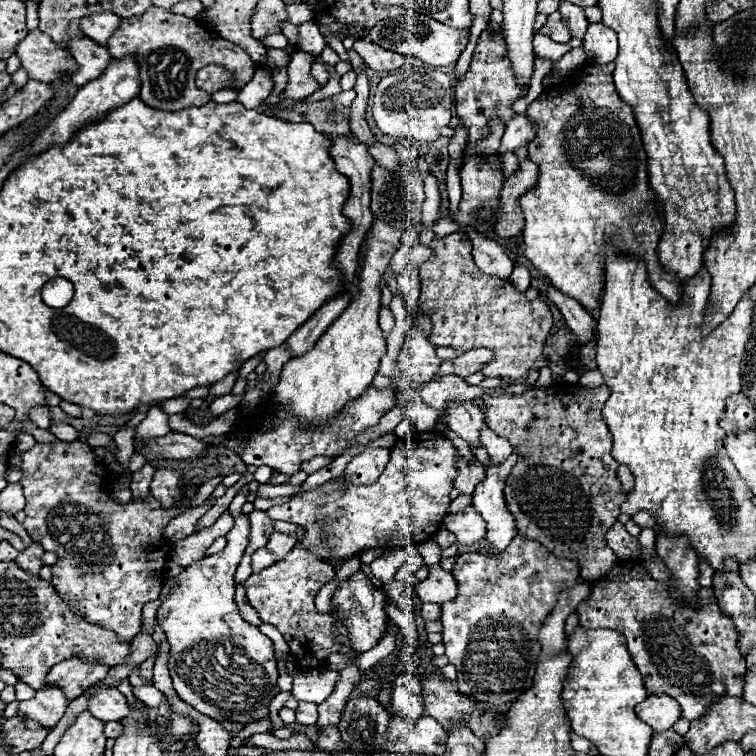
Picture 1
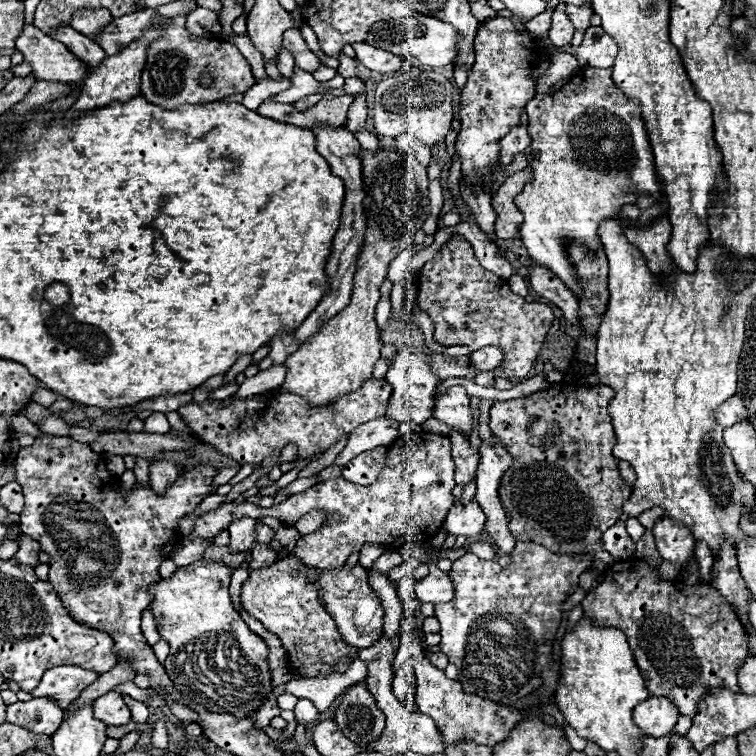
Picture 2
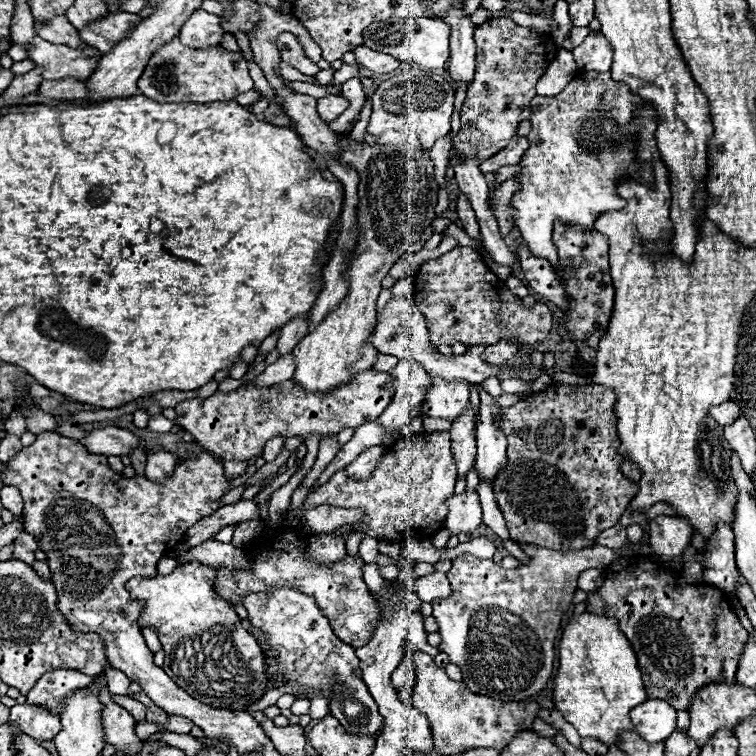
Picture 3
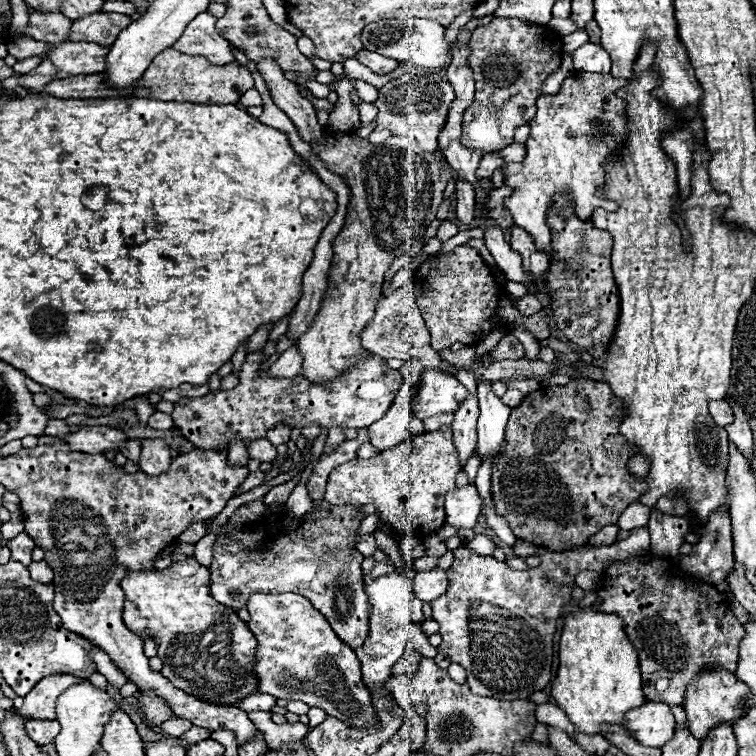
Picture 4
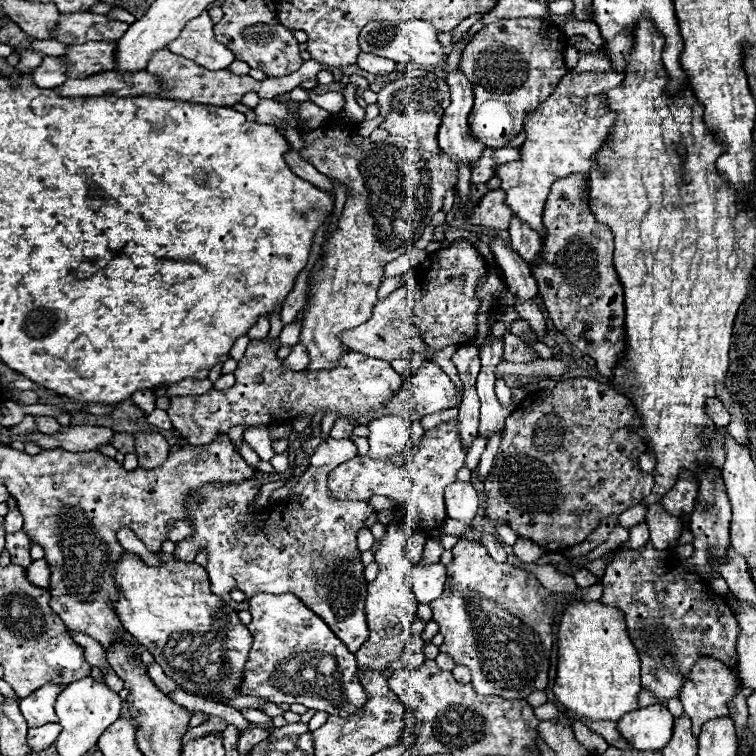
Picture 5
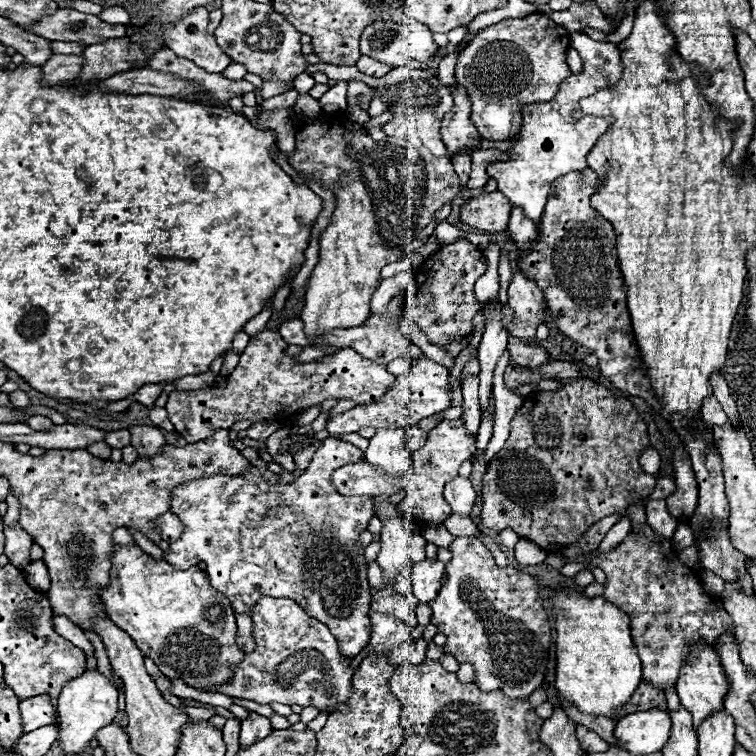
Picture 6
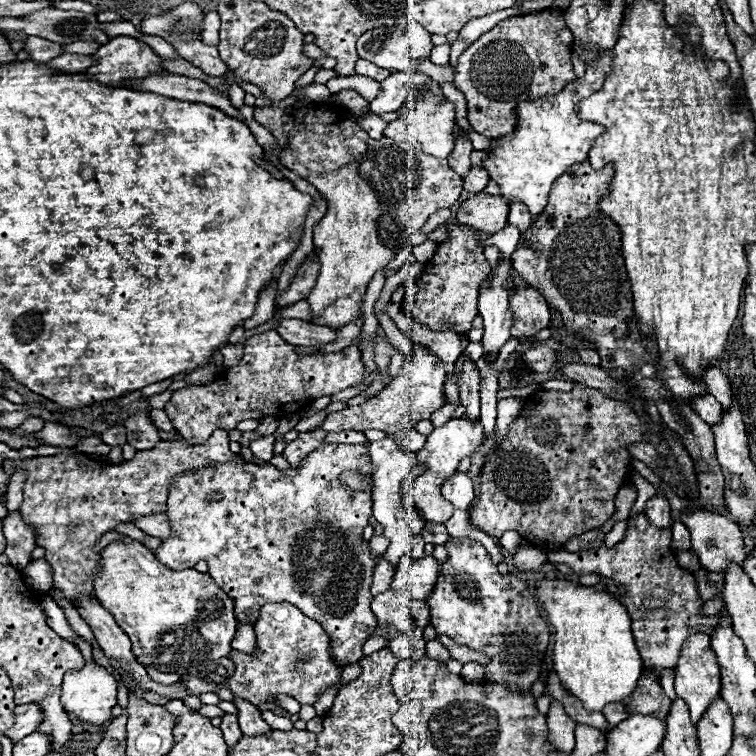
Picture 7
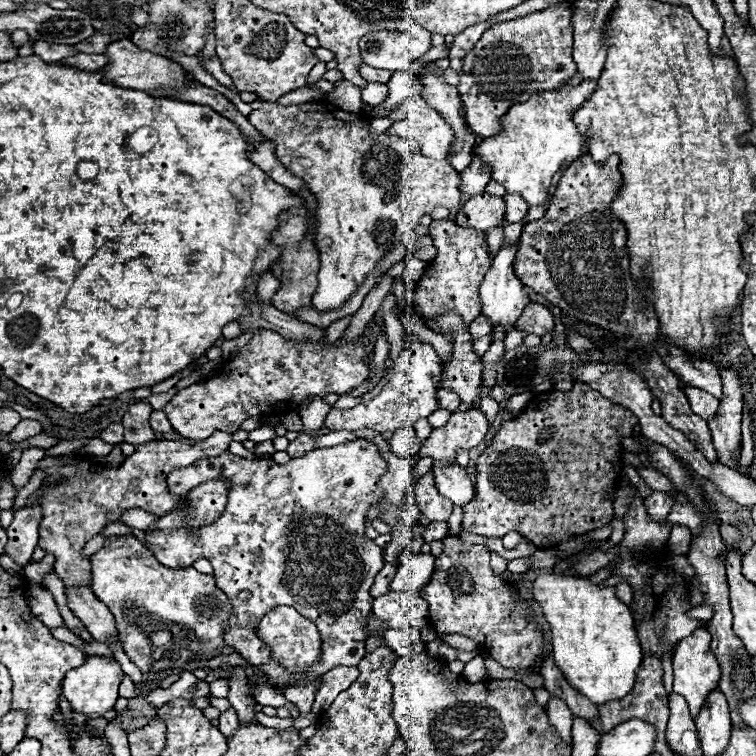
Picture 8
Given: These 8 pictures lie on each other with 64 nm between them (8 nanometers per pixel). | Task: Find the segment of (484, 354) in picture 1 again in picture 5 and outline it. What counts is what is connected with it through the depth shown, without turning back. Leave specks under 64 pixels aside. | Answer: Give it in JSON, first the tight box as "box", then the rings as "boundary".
{"box":[502,334,538,362],"boundary":[[[514,334],[504,336],[504,354],[502,356],[504,356],[504,360],[510,360],[510,362],[538,360],[538,354]]]}

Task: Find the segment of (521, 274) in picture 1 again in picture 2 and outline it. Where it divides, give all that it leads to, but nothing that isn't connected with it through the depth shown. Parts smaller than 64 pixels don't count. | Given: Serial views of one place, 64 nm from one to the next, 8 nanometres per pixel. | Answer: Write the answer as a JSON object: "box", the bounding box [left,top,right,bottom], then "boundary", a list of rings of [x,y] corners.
{"box":[508,274,528,297],"boundary":[[[513,274],[508,280],[508,285],[510,286],[511,290],[522,297],[525,297],[528,292],[528,284],[526,277],[521,276],[519,274]]]}

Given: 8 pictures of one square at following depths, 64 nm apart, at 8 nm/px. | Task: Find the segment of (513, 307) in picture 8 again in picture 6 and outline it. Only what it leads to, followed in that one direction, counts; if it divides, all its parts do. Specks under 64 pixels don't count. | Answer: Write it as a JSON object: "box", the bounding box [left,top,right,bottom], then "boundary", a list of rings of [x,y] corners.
{"box":[478,302,508,412],"boundary":[[[500,302],[486,308],[486,330],[482,336],[482,342],[478,346],[478,360],[480,360],[480,404],[482,412],[488,410],[492,402],[492,378],[498,358],[504,354],[508,346],[508,332],[502,326],[502,314],[500,314]]]}

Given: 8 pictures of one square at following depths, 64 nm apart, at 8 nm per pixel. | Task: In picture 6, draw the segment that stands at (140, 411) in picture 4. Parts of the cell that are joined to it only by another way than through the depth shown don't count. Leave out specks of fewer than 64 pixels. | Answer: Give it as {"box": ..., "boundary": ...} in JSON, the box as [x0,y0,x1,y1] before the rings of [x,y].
{"box":[134,384,162,408],"boundary":[[[146,384],[134,394],[134,398],[144,406],[154,408],[154,400],[160,396],[160,392],[162,392],[162,384]]]}

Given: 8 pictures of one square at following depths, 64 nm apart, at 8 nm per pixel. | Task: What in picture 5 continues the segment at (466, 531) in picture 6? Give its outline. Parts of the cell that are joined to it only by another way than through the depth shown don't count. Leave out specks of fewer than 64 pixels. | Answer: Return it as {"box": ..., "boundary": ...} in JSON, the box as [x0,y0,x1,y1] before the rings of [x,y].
{"box":[442,518,470,536],"boundary":[[[450,518],[442,524],[444,534],[450,534],[450,536],[462,536],[462,532],[468,530],[468,528],[470,528],[470,526],[466,526],[466,524],[462,524],[462,522],[456,522],[456,520],[450,520]]]}

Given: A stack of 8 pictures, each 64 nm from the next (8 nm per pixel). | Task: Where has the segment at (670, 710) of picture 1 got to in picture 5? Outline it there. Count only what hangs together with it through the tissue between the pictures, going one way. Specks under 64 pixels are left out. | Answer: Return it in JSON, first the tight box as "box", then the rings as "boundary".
{"box":[618,704,674,750],"boundary":[[[652,704],[646,708],[638,708],[626,712],[622,720],[618,720],[620,734],[636,748],[636,750],[660,750],[672,738],[674,716],[662,704]]]}

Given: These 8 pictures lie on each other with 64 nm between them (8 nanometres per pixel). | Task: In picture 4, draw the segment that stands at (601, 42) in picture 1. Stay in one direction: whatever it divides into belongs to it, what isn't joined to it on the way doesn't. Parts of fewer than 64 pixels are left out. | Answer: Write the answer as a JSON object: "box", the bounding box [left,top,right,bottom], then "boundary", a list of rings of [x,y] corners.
{"box":[572,42,610,74],"boundary":[[[586,42],[578,50],[572,52],[574,68],[578,72],[600,72],[606,74],[610,72],[610,54],[602,48],[602,44],[596,42]]]}

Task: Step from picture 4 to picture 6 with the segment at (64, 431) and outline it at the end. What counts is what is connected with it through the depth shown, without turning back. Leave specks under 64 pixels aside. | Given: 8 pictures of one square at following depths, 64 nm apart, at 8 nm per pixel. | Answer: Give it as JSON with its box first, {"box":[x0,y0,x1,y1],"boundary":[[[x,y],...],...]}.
{"box":[26,416,54,430],"boundary":[[[30,416],[26,424],[30,428],[34,428],[34,430],[50,430],[54,426],[54,422],[50,418],[46,418],[46,416]]]}

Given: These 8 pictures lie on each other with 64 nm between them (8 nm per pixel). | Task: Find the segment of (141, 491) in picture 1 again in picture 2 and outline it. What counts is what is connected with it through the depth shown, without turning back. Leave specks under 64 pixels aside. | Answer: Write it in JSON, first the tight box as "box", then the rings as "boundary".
{"box":[134,456,150,486],"boundary":[[[138,456],[134,474],[136,474],[136,486],[146,486],[150,482],[150,462]]]}

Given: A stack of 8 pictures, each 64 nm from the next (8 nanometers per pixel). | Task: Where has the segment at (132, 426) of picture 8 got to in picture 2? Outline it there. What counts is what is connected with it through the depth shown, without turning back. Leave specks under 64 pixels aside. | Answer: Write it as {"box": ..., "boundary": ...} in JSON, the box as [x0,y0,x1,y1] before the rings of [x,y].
{"box":[150,460,180,494],"boundary":[[[152,460],[150,462],[150,488],[156,494],[164,494],[170,484],[174,484],[174,478],[180,476],[180,470],[168,462],[168,460]]]}

